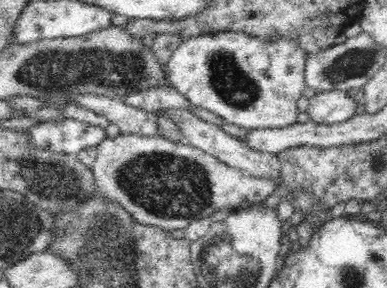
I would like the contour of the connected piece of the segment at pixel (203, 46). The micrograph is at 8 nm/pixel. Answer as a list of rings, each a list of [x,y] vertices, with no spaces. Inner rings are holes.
[[[219,32],[208,33],[197,37],[185,38],[185,41],[172,53],[170,60],[167,62],[168,78],[171,79],[174,88],[179,94],[185,96],[191,104],[198,105],[209,112],[215,113],[218,117],[224,120],[224,123],[232,123],[232,125],[238,125],[242,129],[262,129],[262,128],[283,128],[295,123],[298,123],[298,115],[300,115],[300,109],[298,109],[298,101],[302,97],[309,97],[311,95],[311,89],[306,82],[306,69],[308,64],[309,52],[300,46],[299,40],[296,41],[292,38],[280,38],[276,41],[263,41],[258,37],[253,37],[241,32]]]

